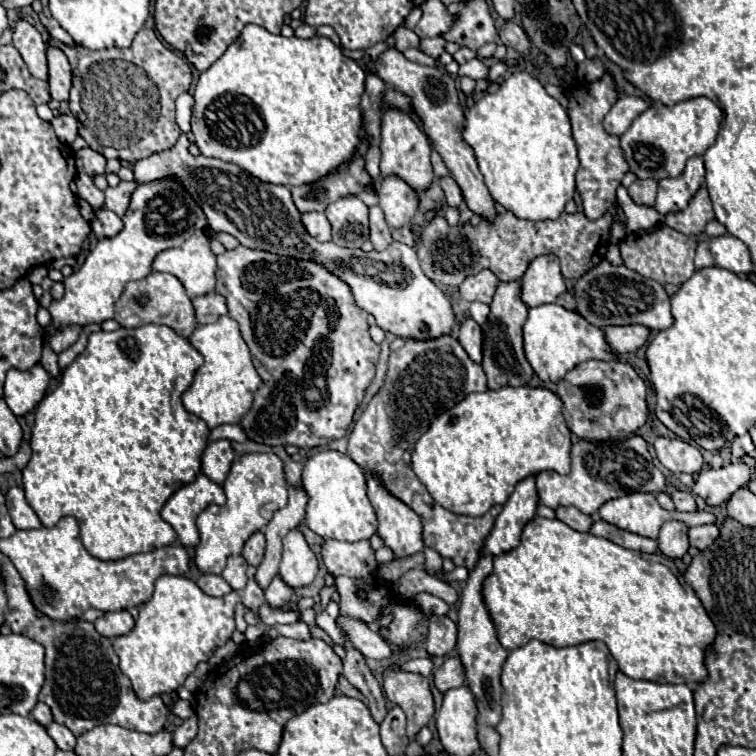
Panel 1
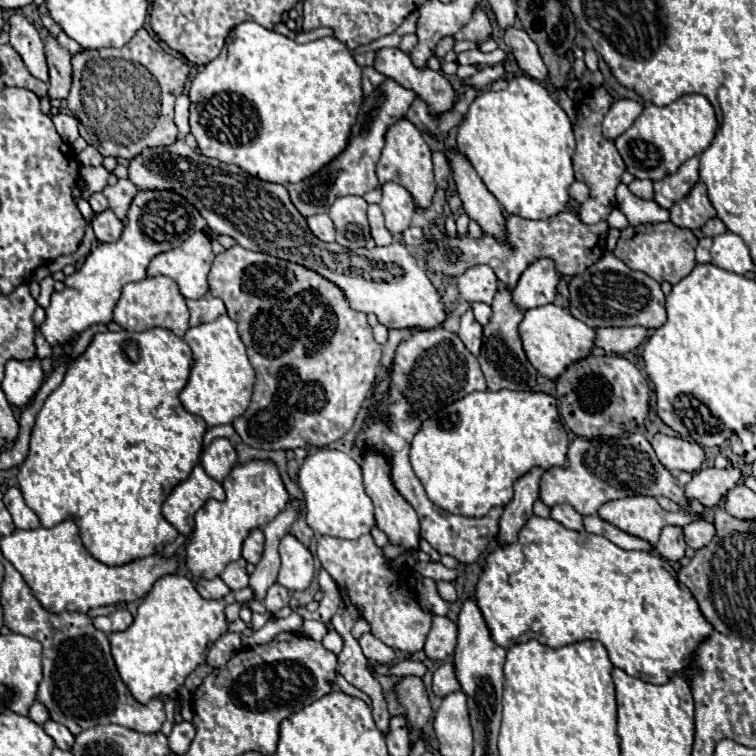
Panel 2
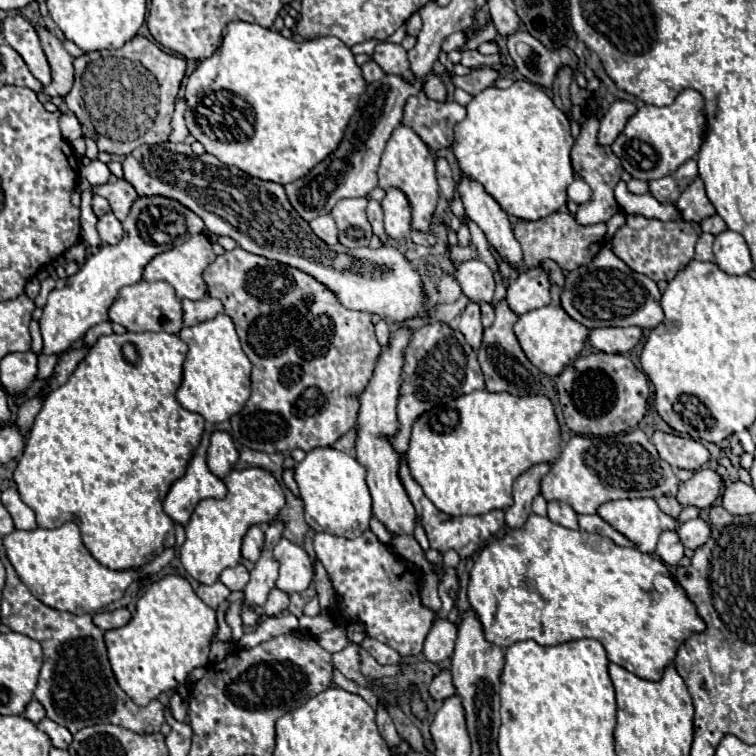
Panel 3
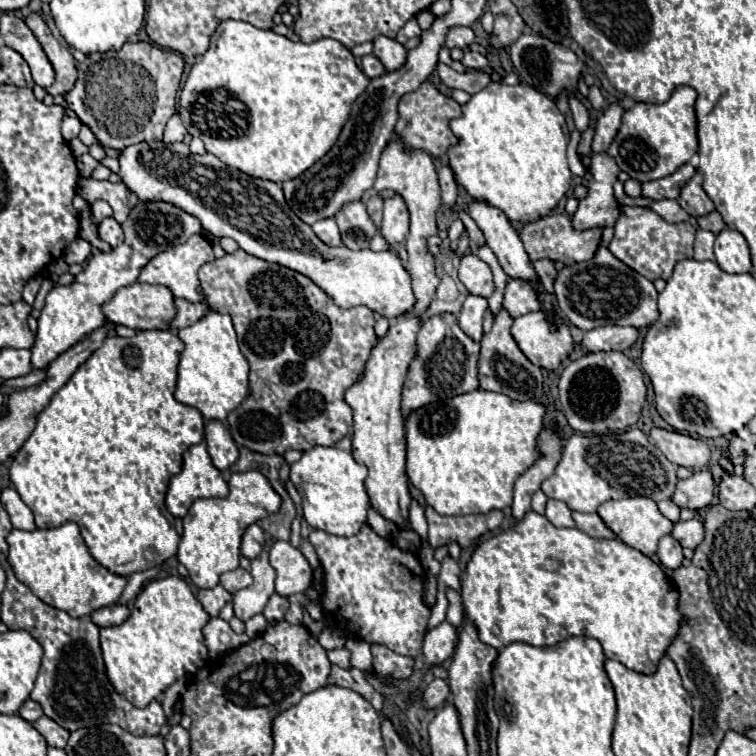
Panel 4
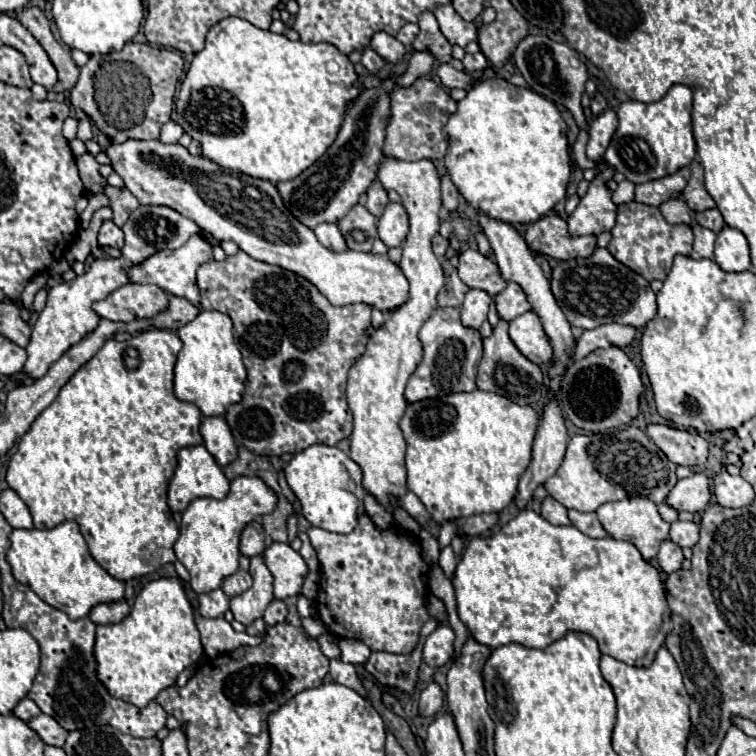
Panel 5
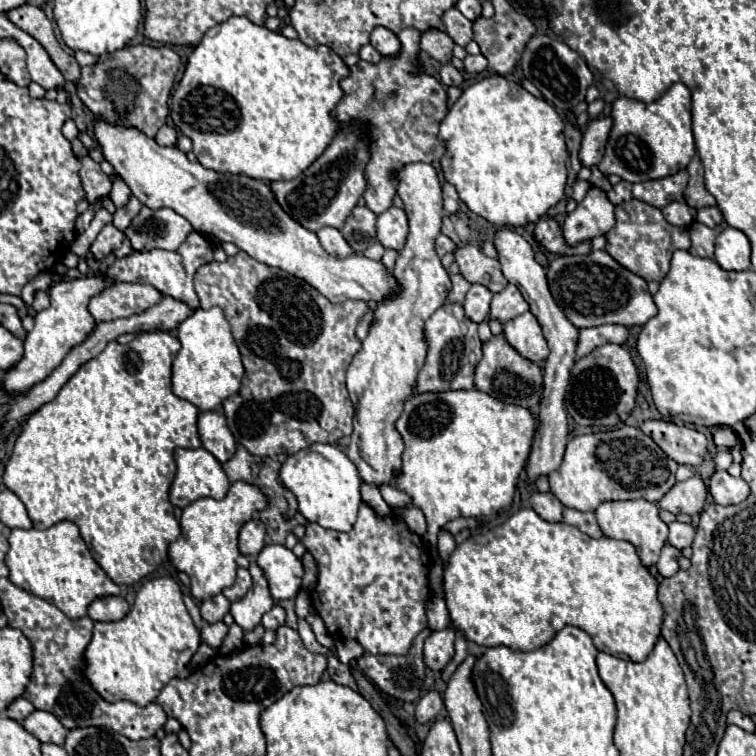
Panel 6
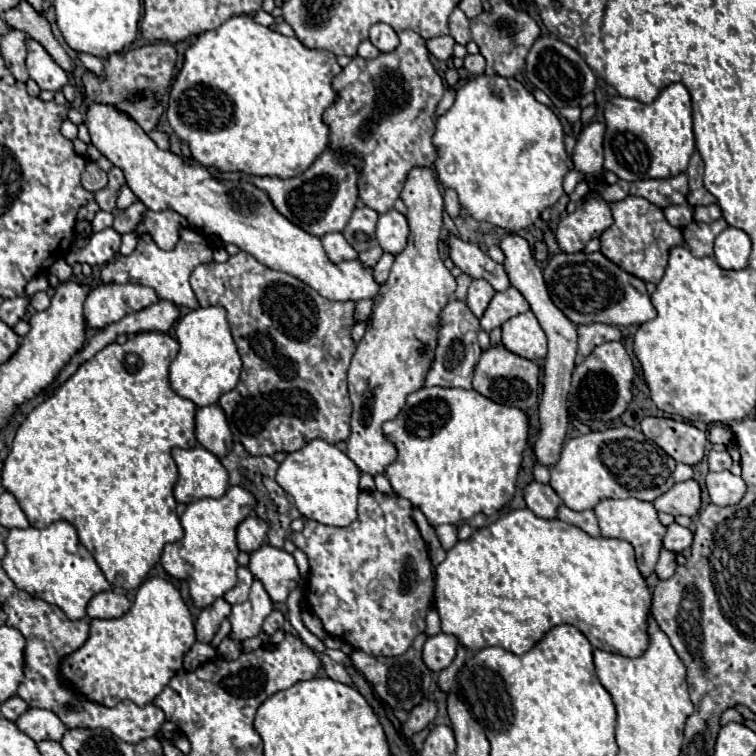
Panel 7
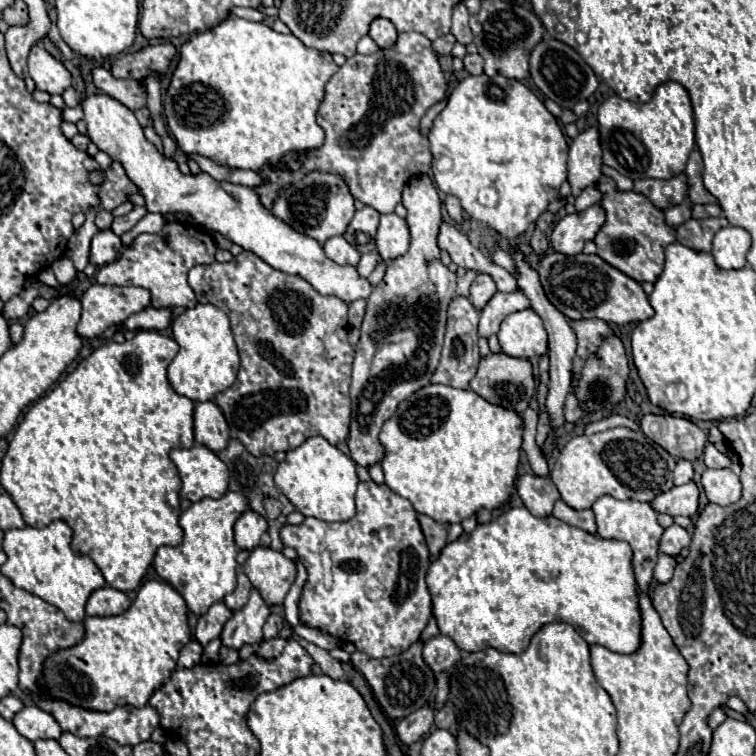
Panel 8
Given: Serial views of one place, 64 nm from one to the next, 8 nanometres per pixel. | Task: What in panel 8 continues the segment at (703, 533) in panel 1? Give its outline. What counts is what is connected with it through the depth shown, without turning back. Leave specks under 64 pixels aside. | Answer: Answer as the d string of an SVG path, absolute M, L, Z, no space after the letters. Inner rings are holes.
M672 524L664 530L664 536L660 538L660 552L668 554L668 556L678 556L682 548L686 548L690 542L690 534L678 526L678 524Z

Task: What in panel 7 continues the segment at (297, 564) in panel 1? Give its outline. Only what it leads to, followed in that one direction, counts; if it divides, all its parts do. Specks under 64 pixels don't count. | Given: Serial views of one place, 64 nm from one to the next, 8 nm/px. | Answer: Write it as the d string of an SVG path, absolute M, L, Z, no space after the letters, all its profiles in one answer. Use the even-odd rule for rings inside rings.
M270 544L260 546L250 554L250 572L262 580L272 602L286 602L290 592L300 582L300 572L292 554Z

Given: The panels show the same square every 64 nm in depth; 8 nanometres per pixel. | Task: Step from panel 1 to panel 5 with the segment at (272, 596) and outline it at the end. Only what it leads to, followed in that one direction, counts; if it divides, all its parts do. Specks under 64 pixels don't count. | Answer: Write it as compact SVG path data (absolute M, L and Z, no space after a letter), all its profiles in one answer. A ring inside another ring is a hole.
M274 598L274 600L268 604L266 612L264 612L264 622L266 622L266 626L274 626L274 624L278 624L278 622L284 622L286 614L288 614L286 604L284 604L282 600L276 600L276 598Z

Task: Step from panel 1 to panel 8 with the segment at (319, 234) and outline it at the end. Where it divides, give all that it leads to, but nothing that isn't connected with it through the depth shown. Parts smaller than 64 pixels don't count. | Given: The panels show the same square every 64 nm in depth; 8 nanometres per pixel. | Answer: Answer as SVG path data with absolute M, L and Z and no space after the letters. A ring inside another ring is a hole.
M344 236L328 238L328 242L324 244L324 252L336 264L352 264L352 266L356 266L358 260L360 260L360 252L354 246L350 246L344 240Z

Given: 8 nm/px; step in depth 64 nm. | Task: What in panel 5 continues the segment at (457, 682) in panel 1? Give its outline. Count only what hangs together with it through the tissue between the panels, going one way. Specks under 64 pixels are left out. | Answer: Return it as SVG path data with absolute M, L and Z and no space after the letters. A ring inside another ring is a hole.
M430 682L424 690L422 690L422 694L420 694L420 702L418 702L418 706L420 706L420 714L422 716L434 716L438 710L442 710L444 708L444 690L440 688L440 684L438 682Z

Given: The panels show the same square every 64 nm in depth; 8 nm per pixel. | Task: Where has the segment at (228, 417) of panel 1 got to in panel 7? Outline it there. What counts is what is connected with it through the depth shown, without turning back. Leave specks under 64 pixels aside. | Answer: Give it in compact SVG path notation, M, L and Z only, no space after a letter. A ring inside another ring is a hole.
M210 306L190 310L176 324L176 340L180 344L180 352L170 364L170 384L178 396L192 400L200 408L218 404L220 394L236 388L242 372L242 362L230 334L224 308Z

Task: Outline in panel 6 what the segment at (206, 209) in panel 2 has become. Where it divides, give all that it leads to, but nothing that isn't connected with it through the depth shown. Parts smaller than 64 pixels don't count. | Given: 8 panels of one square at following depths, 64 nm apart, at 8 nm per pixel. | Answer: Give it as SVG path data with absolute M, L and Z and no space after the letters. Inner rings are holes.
M96 118L96 142L104 154L104 158L114 166L116 174L128 184L132 194L148 208L158 210L158 208L172 208L180 216L184 216L196 232L200 234L212 234L220 242L232 242L246 254L250 254L254 260L282 268L296 278L306 280L310 286L314 286L320 294L324 294L330 302L340 304L344 300L364 300L364 302L384 302L384 298L390 298L394 292L398 292L400 282L396 282L394 274L382 264L382 260L370 260L362 254L350 254L346 258L336 258L328 254L316 234L312 230L304 230L294 218L290 218L280 204L276 202L276 196L270 190L268 182L254 180L246 174L228 174L228 172L216 172L204 168L200 162L190 162L186 154L178 146L160 146L152 138L144 136L136 128L120 128L120 126L110 126Z

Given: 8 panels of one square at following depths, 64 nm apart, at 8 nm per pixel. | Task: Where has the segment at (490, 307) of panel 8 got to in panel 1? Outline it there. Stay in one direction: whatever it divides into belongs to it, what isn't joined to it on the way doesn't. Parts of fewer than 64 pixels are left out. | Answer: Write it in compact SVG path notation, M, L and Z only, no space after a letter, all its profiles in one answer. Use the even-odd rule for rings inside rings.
M542 254L532 260L522 276L522 300L532 306L556 302L566 292L566 284L560 272L560 262L552 254Z

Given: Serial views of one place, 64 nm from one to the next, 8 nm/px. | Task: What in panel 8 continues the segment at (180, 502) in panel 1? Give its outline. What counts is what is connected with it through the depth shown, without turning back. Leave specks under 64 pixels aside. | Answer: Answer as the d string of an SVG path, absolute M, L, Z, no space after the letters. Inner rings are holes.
M194 444L192 448L176 448L170 452L182 480L180 498L198 502L202 498L222 498L228 490L226 464L206 446Z

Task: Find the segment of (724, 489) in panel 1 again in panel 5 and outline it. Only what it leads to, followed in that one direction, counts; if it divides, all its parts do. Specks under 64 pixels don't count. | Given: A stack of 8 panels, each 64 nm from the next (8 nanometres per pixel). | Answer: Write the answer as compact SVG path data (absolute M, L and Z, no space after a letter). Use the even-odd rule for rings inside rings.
M692 474L684 480L678 480L676 486L672 488L672 492L666 498L666 504L670 504L676 510L686 510L686 512L700 512L706 508L706 504L710 502L710 484L706 474Z

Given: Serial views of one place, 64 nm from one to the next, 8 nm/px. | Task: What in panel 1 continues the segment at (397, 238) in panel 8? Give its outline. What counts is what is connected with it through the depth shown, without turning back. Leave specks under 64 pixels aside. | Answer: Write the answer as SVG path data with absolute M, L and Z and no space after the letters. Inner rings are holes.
M388 176L380 182L378 188L380 208L386 216L390 228L400 228L410 224L418 210L418 194L402 178Z

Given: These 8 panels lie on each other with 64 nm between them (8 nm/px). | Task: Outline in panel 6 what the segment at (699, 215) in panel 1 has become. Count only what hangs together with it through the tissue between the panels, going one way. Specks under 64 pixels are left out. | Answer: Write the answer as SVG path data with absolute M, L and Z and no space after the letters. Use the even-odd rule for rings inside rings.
M694 156L692 162L688 164L688 174L690 174L690 182L688 182L688 188L684 190L686 204L696 210L706 208L706 206L714 206L716 200L704 186L704 168L702 168L702 162L698 156Z

